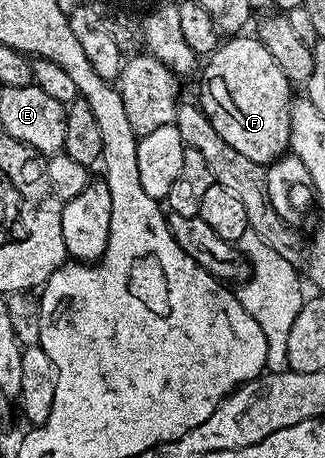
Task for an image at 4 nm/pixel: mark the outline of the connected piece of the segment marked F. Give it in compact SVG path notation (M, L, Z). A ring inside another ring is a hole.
M238 34L227 42L219 43L205 61L202 72L202 113L208 118L212 130L232 146L239 154L252 158L252 162L269 166L285 156L290 147L290 102L292 85L290 79L276 66L276 58L253 35Z

